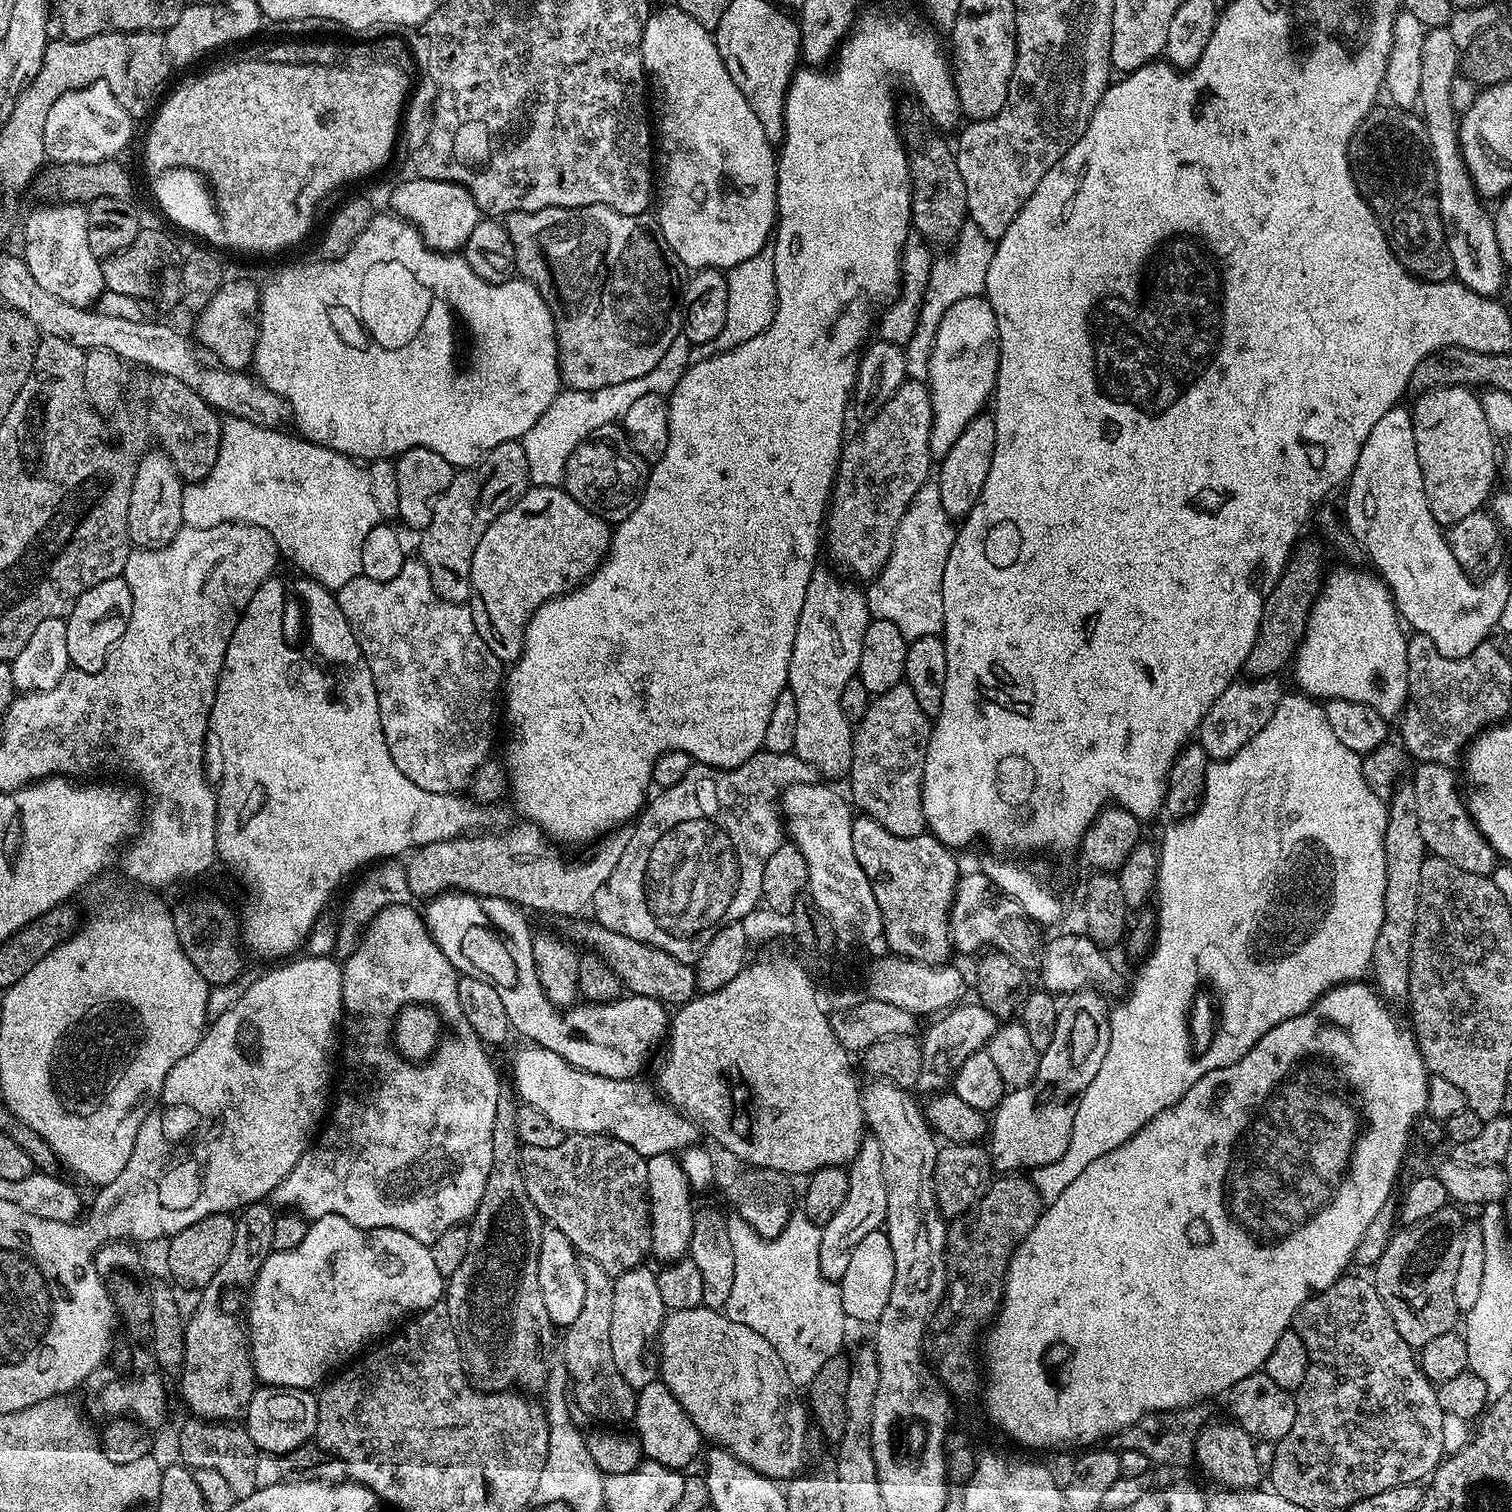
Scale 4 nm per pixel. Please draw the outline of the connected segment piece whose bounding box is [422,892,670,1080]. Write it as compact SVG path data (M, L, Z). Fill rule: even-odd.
M445 892L442 896L431 897L427 904L428 909L423 909L422 915L428 932L442 950L442 954L446 954L448 961L456 968L457 973L460 976L490 982L506 1010L511 1031L521 1032L528 1039L525 1041L533 1045L554 1050L554 1054L570 1062L570 1066L611 1080L626 1080L636 1074L634 1072L647 1062L648 1055L659 1044L661 1047L662 1041L667 1037L670 1012L654 998L624 994L618 1000L580 1002L564 1011L548 1001L542 984L538 982L538 970L532 957L533 929L528 929L528 920L524 917L527 915L509 900L493 896L475 896L469 892Z

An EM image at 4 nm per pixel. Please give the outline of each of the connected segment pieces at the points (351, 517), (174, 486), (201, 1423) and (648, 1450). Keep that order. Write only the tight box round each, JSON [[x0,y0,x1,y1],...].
[[195,416,382,590],[128,450,185,548],[179,1418,258,1500],[634,1382,702,1470]]

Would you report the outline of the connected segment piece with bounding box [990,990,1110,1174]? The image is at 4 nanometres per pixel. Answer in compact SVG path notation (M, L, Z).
M1085 990L1083 992L1073 992L1065 999L1068 1000L1065 1004L1063 1001L1063 1003L1059 1005L1060 1013L1058 1014L1058 1022L1054 1026L1054 1038L1050 1042L1050 1046L1046 1046L1046 1050L1040 1053L1036 1079L1029 1082L1026 1086L1011 1089L1011 1091L1005 1095L1002 1103L991 1113L990 1140L992 1136L992 1144L990 1143L990 1155L992 1157L993 1169L995 1169L997 1173L1016 1174L1021 1170L1035 1170L1046 1166L1050 1162L1058 1162L1058 1158L1062 1158L1062 1154L1066 1154L1066 1146L1070 1146L1070 1134L1074 1130L1074 1114L1078 1110L1078 1102L1082 1098L1086 1086L1090 1086L1090 1082L1094 1082L1094 1074L1098 1074L1098 1069L1101 1068L1102 1061L1106 1058L1106 1050L1110 1050L1110 1004L1107 1004L1096 992L1099 991Z

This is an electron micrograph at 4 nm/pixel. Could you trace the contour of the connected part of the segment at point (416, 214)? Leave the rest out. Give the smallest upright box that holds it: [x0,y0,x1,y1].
[391,176,482,253]

